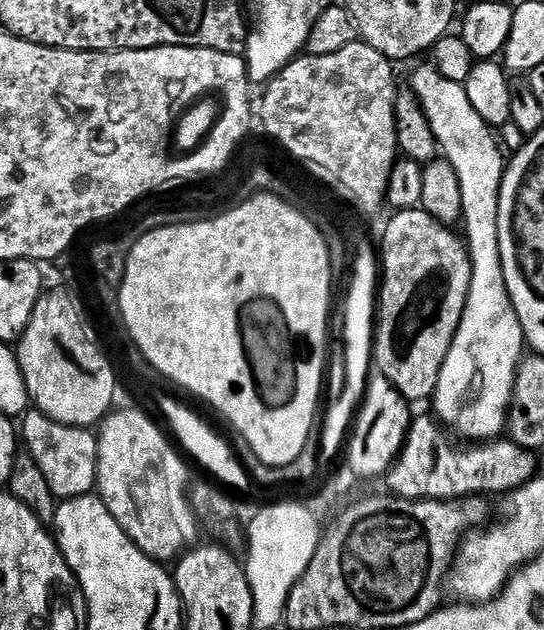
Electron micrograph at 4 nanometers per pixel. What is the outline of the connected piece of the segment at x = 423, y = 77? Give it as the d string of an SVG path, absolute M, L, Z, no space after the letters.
M425 64L413 72L410 89L419 100L422 112L434 132L443 161L456 169L458 188L462 188L460 197L460 216L462 227L464 226L462 238L472 261L470 292L466 300L466 308L462 312L458 332L450 344L450 352L446 352L446 360L442 364L442 372L438 376L438 384L436 391L432 393L430 406L436 409L435 417L453 435L461 434L464 440L479 444L495 440L505 433L508 424L508 407L512 405L512 388L516 383L516 369L520 367L526 354L524 329L508 295L498 248L498 196L504 179L506 154L493 127L488 126L486 120L478 116L478 112L474 112L474 104L470 104L470 96L466 96L461 83L446 80L436 71L435 66Z

